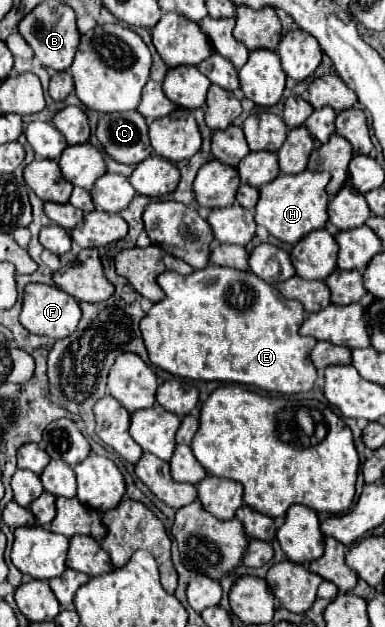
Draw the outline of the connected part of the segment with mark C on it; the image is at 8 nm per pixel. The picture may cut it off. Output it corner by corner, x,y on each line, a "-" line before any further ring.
138,111
102,115
96,127
96,137
104,151
118,163
138,165
152,155
148,125

